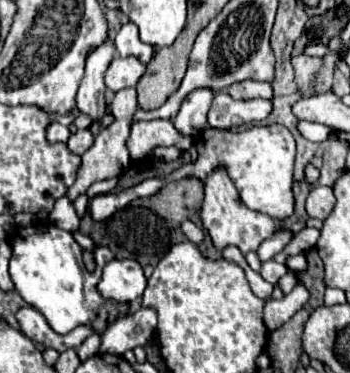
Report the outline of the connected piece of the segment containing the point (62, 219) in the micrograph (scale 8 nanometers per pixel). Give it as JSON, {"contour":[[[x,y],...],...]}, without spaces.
{"contour":[[[67,195],[61,197],[59,201],[55,201],[55,207],[53,207],[53,211],[49,213],[49,219],[51,219],[55,225],[59,225],[61,229],[69,231],[69,233],[73,233],[73,231],[79,229],[79,217],[77,217],[75,207],[73,207],[73,203],[69,201]]]}

